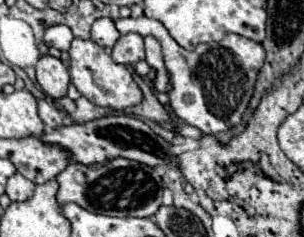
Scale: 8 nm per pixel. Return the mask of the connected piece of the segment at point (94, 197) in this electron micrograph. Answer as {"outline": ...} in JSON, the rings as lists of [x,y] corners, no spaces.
{"outline":[[[110,159],[96,165],[70,163],[58,177],[60,191],[56,195],[58,203],[76,203],[88,211],[114,217],[152,217],[162,205],[162,179],[160,175],[138,161],[130,159]]]}

